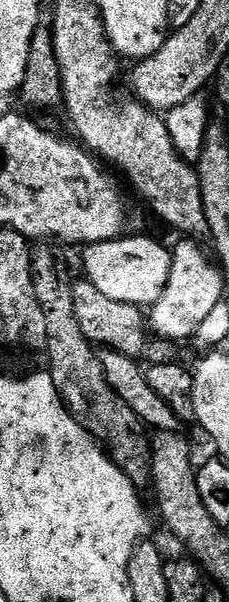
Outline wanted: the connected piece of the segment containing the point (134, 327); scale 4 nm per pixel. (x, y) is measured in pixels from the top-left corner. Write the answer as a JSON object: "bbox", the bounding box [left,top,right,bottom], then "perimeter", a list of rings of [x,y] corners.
{"bbox":[72,280,175,364],"perimeter":[[[88,280],[80,281],[72,283],[73,299],[75,312],[79,316],[79,328],[83,328],[83,336],[87,336],[89,342],[98,347],[105,346],[101,348],[108,348],[118,354],[126,354],[134,360],[141,360],[141,357],[150,358],[148,361],[153,364],[168,362],[174,357],[175,346],[172,341],[145,342],[145,322],[141,319],[142,311],[138,307],[111,300],[103,296],[103,292],[95,288],[95,284],[91,284]]]}

